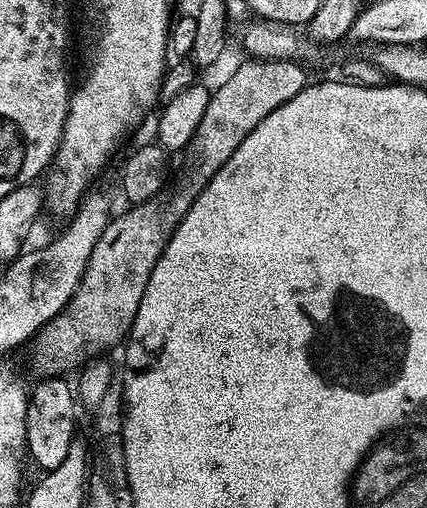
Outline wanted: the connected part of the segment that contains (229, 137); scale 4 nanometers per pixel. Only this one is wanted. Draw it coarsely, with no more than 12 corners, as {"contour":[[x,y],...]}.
{"contour":[[246,59],[188,146],[192,192],[106,224],[82,285],[33,338],[47,377],[129,338],[175,225],[308,78]]}

